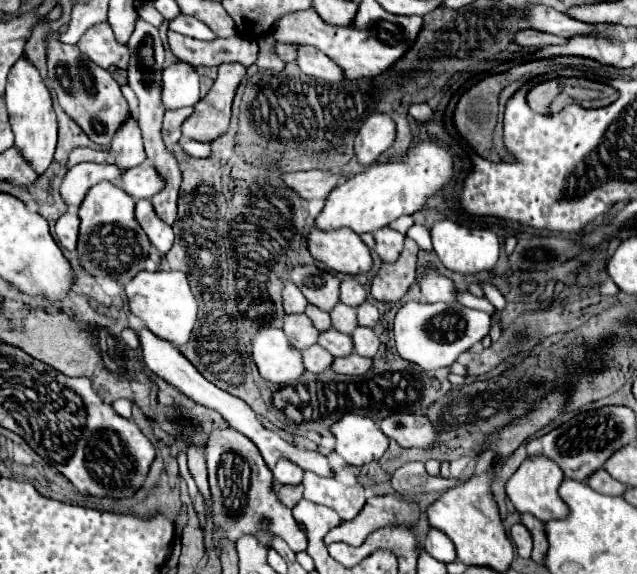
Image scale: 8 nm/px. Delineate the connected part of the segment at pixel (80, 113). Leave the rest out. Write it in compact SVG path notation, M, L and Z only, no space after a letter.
M58 33L48 35L48 85L56 91L60 107L82 127L82 131L98 145L110 145L116 129L132 117L132 111L120 91L120 85L114 77L96 67L76 45L64 45L58 39Z

